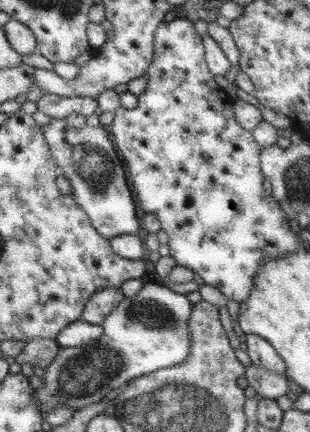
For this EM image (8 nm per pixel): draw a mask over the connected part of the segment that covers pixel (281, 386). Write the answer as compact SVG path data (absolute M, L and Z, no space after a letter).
M253 364L245 367L245 377L256 392L263 398L276 399L289 391L290 379L281 373L268 371L265 367Z

